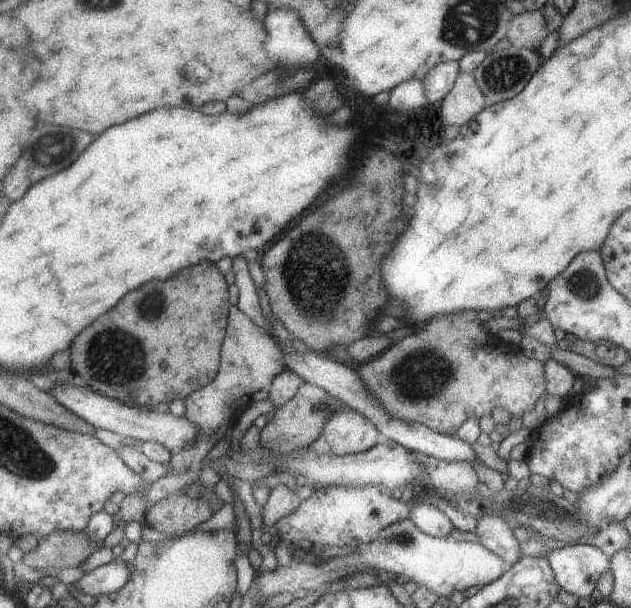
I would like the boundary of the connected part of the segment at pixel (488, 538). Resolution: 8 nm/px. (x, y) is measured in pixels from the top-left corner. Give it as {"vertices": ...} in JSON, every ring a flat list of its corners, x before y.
{"vertices":[[488,513,477,521,474,531,478,536,478,543,497,555,504,567,512,565,521,557,519,541,514,537,511,528,500,516]]}

